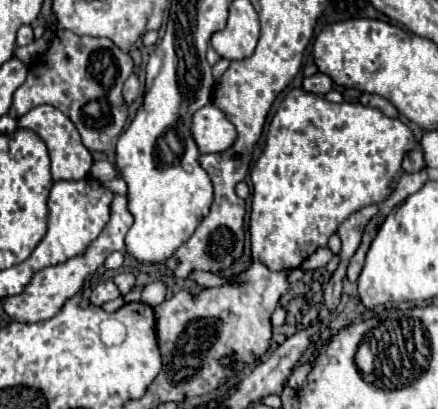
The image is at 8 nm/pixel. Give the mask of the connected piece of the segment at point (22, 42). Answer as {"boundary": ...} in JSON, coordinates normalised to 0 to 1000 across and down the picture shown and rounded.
{"boundary":[[[53,61],[39,76],[39,115],[57,115],[66,105],[75,105],[75,66],[71,61]]]}

